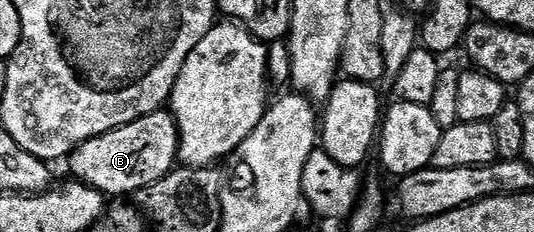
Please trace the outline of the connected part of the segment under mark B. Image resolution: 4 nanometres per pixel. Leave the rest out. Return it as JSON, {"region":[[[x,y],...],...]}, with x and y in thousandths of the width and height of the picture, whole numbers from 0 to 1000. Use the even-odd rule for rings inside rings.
{"region":[[[316,478],[279,487],[232,547],[165,599],[155,625],[140,634],[127,681],[129,759],[137,776],[170,797],[213,858],[307,772],[331,694],[333,539]]]}

